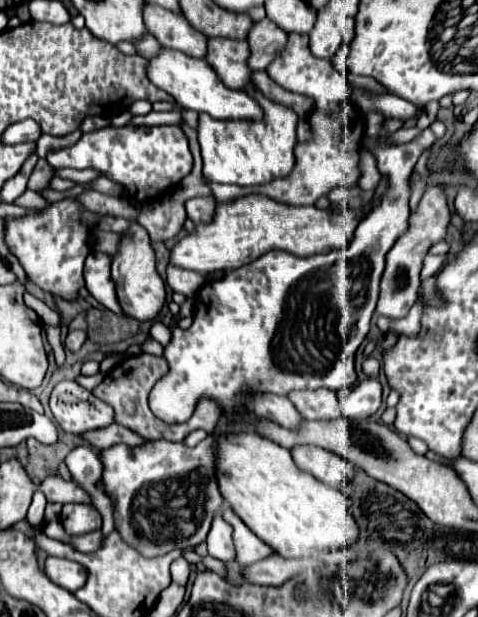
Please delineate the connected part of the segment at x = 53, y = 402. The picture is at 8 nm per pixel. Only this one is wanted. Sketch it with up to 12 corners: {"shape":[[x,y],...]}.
{"shape":[[73,380],[53,388],[49,408],[71,434],[113,422],[113,408]]}

